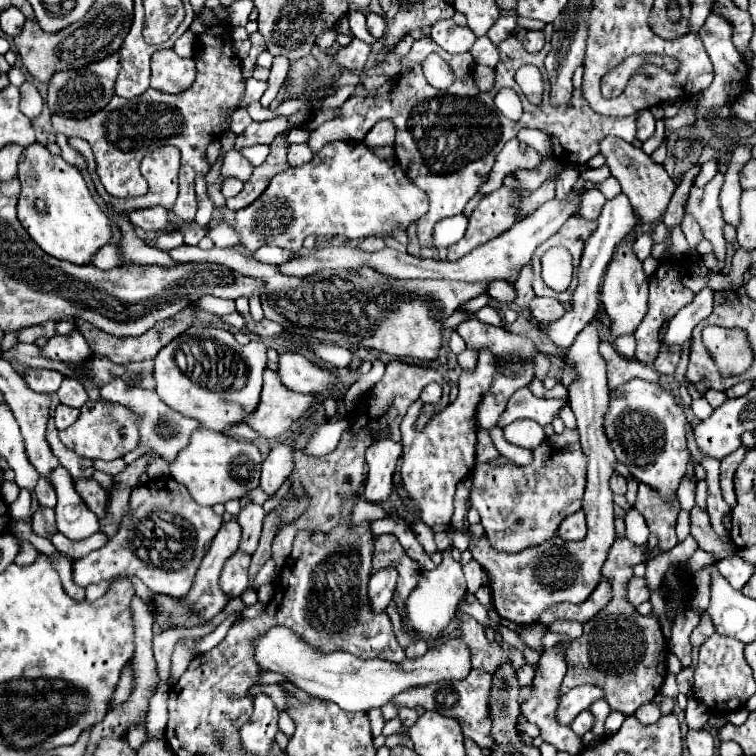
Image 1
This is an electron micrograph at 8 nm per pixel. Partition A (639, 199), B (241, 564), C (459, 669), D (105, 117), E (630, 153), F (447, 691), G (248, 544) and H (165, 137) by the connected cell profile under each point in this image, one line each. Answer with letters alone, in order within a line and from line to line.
A E
B
C
D H
F
G

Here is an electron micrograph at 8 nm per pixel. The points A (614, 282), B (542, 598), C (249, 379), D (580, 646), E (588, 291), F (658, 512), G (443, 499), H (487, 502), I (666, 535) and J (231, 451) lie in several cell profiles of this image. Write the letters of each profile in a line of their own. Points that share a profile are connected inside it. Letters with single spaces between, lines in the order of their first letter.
A
B
C
D
E
F I
G
H
J

